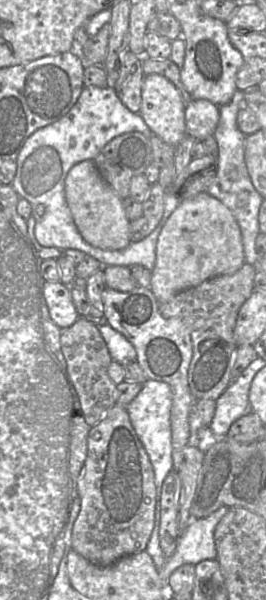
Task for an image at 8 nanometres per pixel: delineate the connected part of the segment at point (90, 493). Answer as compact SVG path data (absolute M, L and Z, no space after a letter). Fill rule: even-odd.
M115 404L88 435L87 457L76 483L80 509L72 527L72 549L98 566L145 551L155 528L156 494L164 480L156 477L128 412Z

